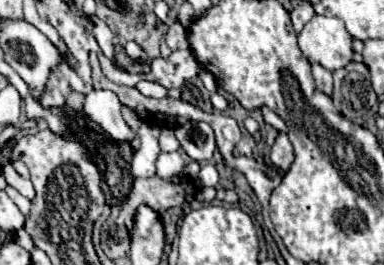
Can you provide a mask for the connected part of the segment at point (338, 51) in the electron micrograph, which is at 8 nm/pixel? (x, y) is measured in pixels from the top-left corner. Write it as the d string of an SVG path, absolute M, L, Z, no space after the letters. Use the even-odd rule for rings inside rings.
M313 16L305 28L299 34L299 48L307 56L309 62L319 62L327 70L339 70L347 66L353 60L353 50L351 50L351 34L345 30L343 20L331 18L331 16Z

